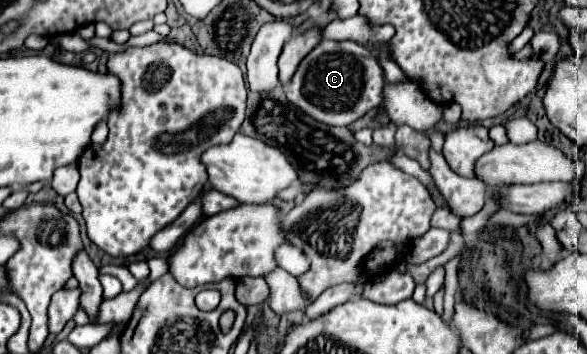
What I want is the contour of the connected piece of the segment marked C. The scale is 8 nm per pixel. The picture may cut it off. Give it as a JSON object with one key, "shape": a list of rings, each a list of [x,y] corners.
{"shape":[[[341,43],[341,51],[311,51],[287,87],[287,101],[325,125],[349,125],[381,105],[383,69],[373,53],[357,43]]]}

